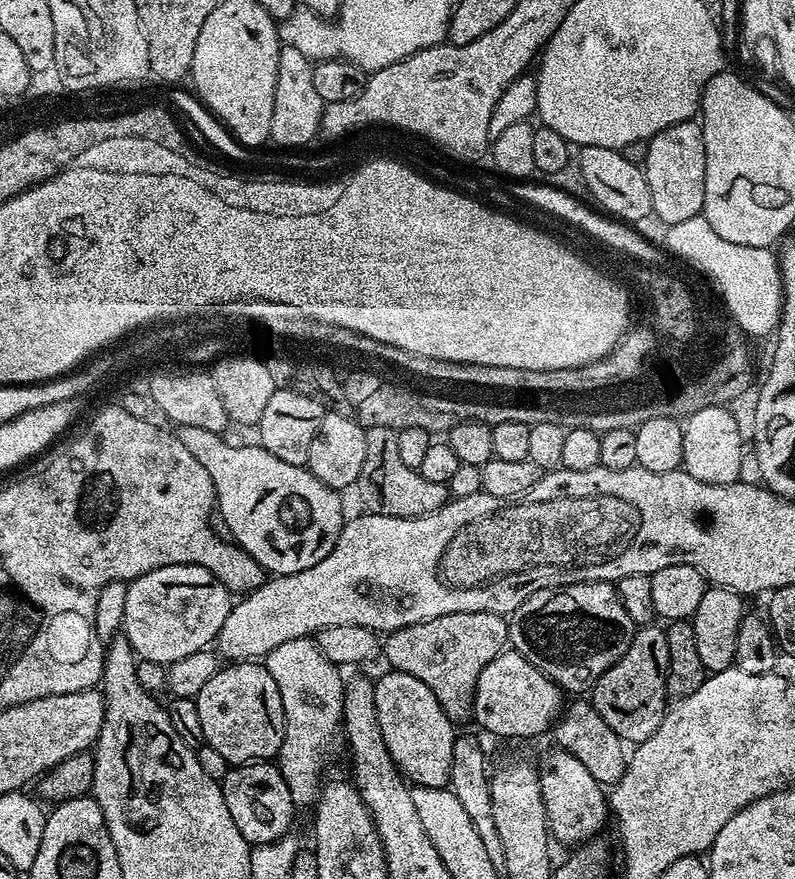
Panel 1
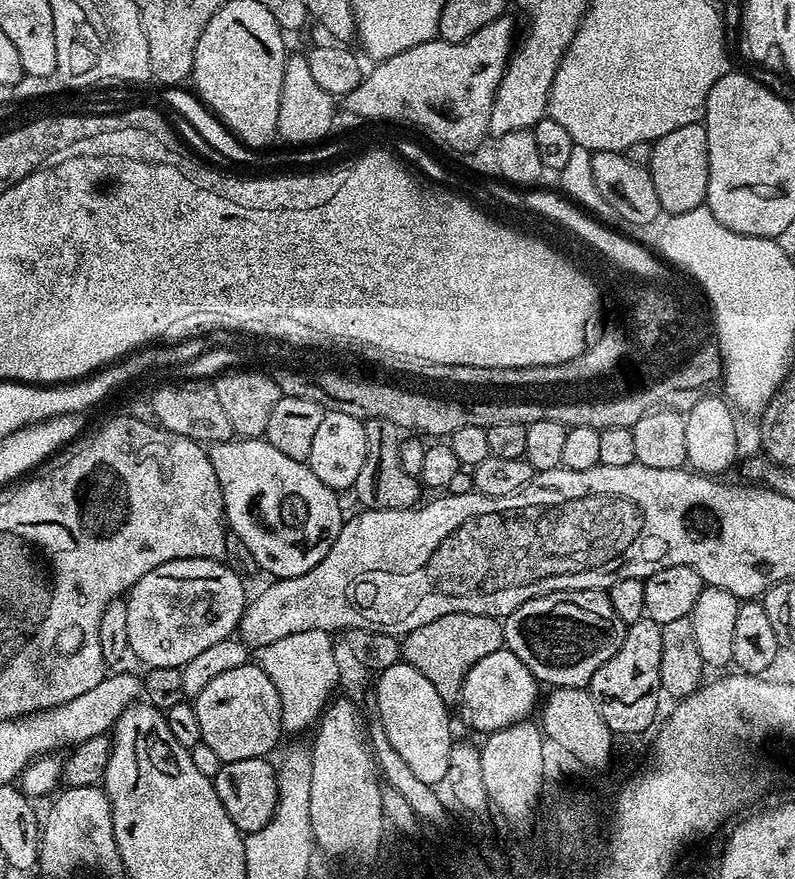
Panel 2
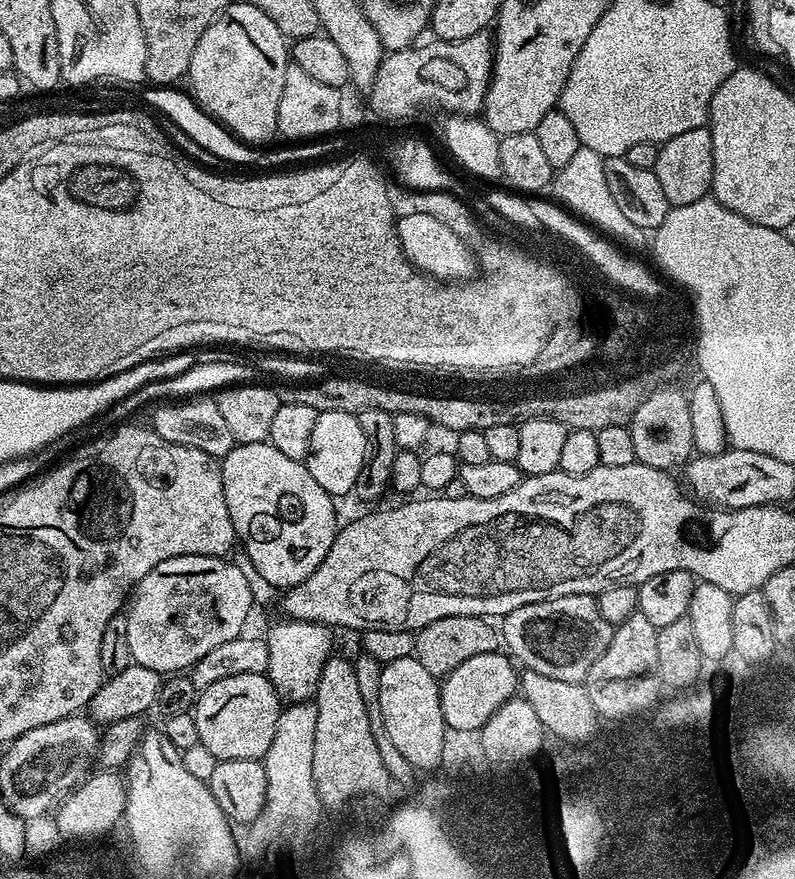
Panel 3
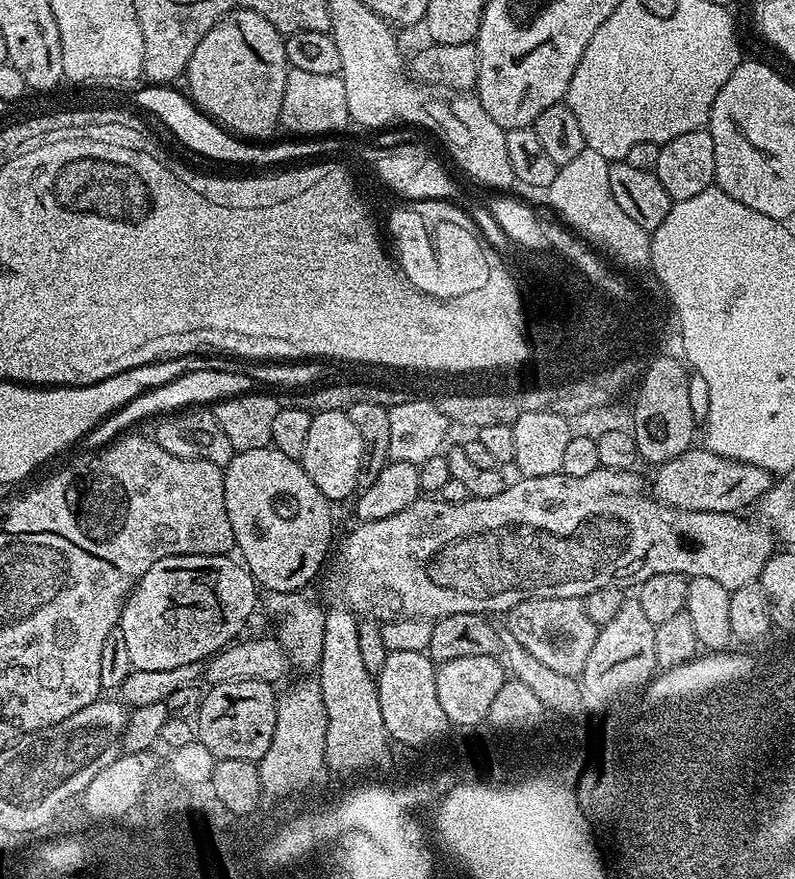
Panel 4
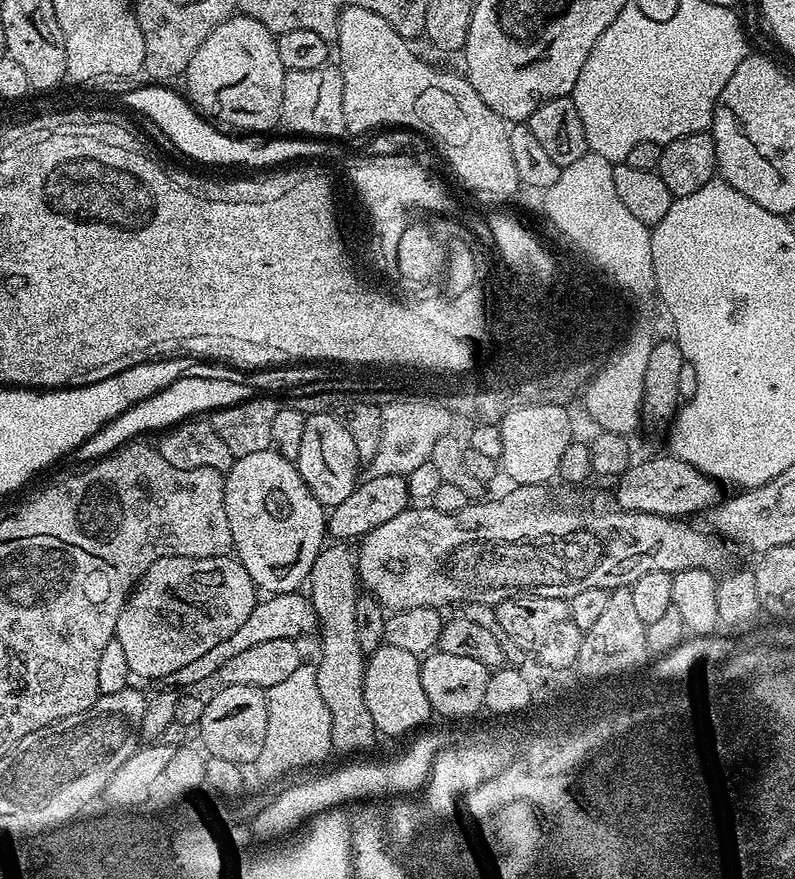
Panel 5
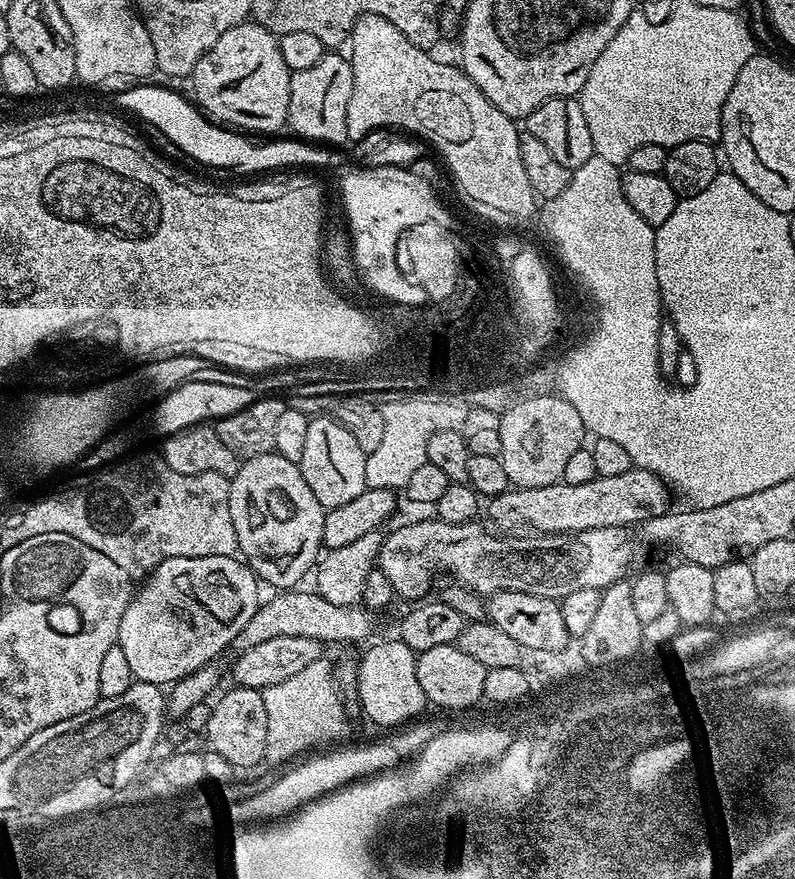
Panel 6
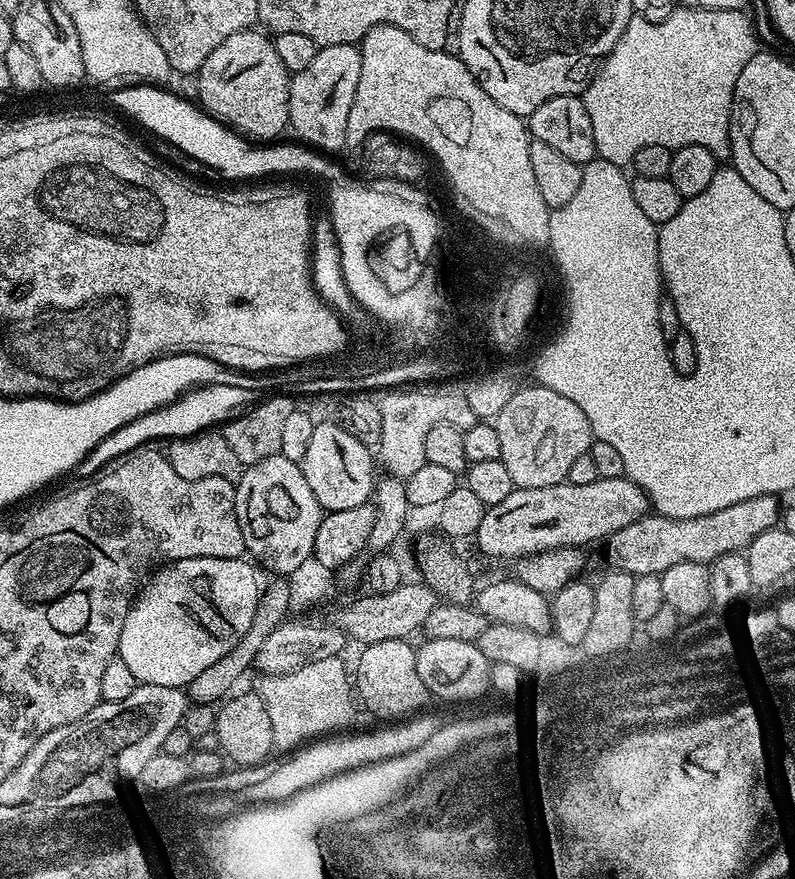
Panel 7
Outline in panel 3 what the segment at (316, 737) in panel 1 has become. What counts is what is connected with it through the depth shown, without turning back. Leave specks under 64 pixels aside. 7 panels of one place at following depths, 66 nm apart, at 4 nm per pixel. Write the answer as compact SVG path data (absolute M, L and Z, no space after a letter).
M285 619L274 625L268 636L268 671L266 673L276 693L287 703L309 701L316 693L317 682L329 657L333 655L332 634L329 625Z

